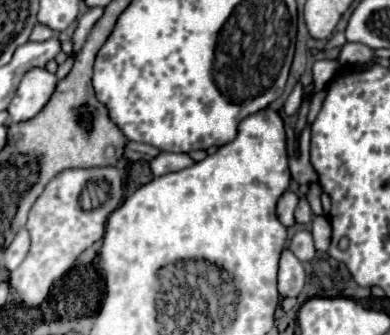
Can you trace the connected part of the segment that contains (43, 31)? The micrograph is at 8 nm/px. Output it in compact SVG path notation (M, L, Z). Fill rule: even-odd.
M35 24L33 34L31 34L31 40L35 40L35 42L43 42L43 40L49 40L49 38L53 38L53 36L55 36L55 32L53 32L49 26Z

